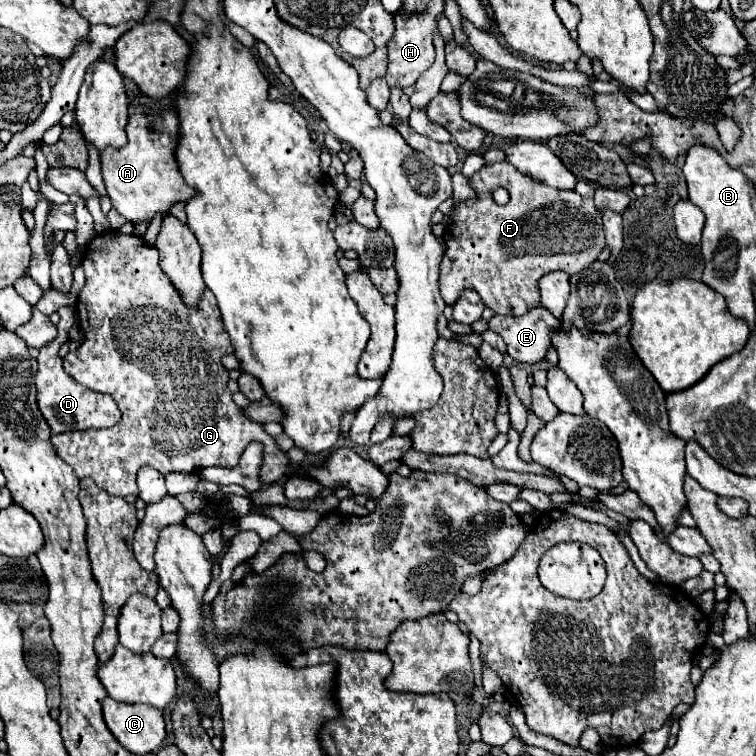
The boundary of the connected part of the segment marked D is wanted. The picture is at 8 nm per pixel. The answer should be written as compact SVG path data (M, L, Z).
M63 306L58 309L60 321L57 324L58 336L40 348L38 354L38 372L36 372L36 390L38 390L38 408L48 422L54 434L70 432L70 430L88 430L88 428L108 428L120 422L120 410L116 402L102 392L88 390L86 386L78 384L72 376L68 376L62 368L62 358L58 356L58 348L68 342L68 331L76 326L78 319L72 306Z

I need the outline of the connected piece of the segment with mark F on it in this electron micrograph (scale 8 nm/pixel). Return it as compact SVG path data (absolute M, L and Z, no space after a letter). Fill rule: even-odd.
M496 162L482 166L472 178L470 186L476 190L476 200L464 200L454 206L452 222L444 232L446 252L440 262L440 294L448 306L460 298L466 288L472 288L480 294L482 302L502 316L522 316L528 308L540 306L540 290L538 280L552 272L564 270L568 274L582 272L588 264L592 264L598 254L604 250L604 232L602 232L602 216L592 204L592 198L582 198L574 190L554 190L536 180L528 180L528 176L520 174L512 164ZM494 188L506 188L510 194L510 202L506 206L498 206L492 200Z

